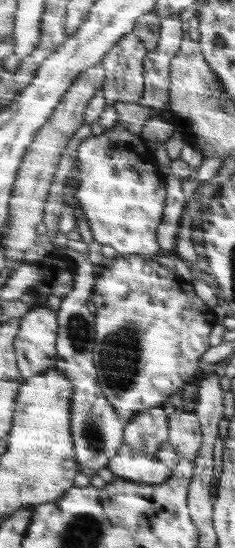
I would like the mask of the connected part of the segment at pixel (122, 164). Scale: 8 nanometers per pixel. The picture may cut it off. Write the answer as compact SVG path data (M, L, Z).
M118 122L101 134L92 133L75 151L79 209L86 216L94 240L112 246L118 254L137 254L146 258L165 254L156 242L156 232L164 217L166 189L154 160L148 156L150 150L140 134L130 132Z

